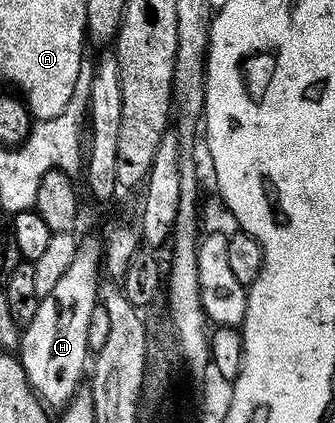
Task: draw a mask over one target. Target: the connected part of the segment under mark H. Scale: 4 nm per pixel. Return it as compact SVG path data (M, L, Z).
M80 248L75 252L72 265L65 268L64 277L56 283L50 297L40 299L35 316L22 329L20 360L35 395L48 407L64 407L84 381L89 364L89 332L99 304L100 282L101 258L98 251L96 254L93 250Z

